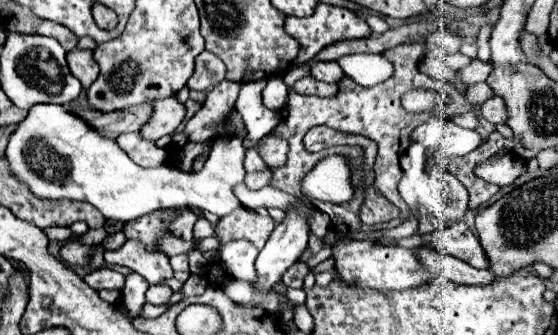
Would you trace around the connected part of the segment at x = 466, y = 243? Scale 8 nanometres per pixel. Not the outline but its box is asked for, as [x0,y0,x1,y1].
[380,222,492,270]

